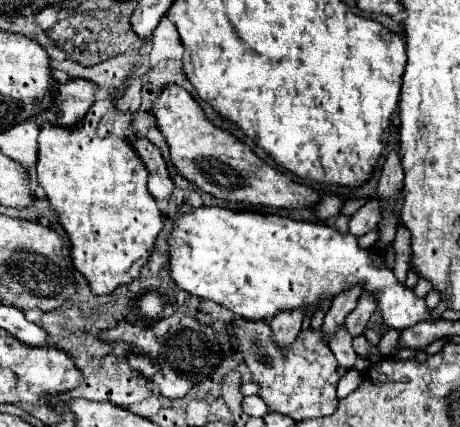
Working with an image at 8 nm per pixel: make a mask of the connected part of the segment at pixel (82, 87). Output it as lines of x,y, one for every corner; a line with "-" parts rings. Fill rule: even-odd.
76,79
64,85
54,85
52,93
56,93
56,101
52,101
48,109
56,109
58,125
72,127
86,115
86,111
94,103
96,85
84,79

